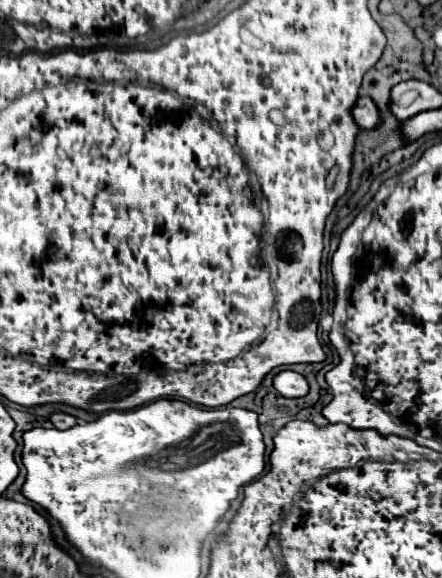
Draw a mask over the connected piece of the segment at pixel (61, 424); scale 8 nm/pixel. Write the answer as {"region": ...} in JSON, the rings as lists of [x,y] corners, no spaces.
{"region":[[[53,412],[51,416],[49,416],[49,420],[51,420],[51,424],[55,426],[55,428],[61,428],[61,430],[65,430],[65,428],[69,428],[69,426],[75,426],[75,416],[71,416],[71,414],[67,414],[67,412]]]}

